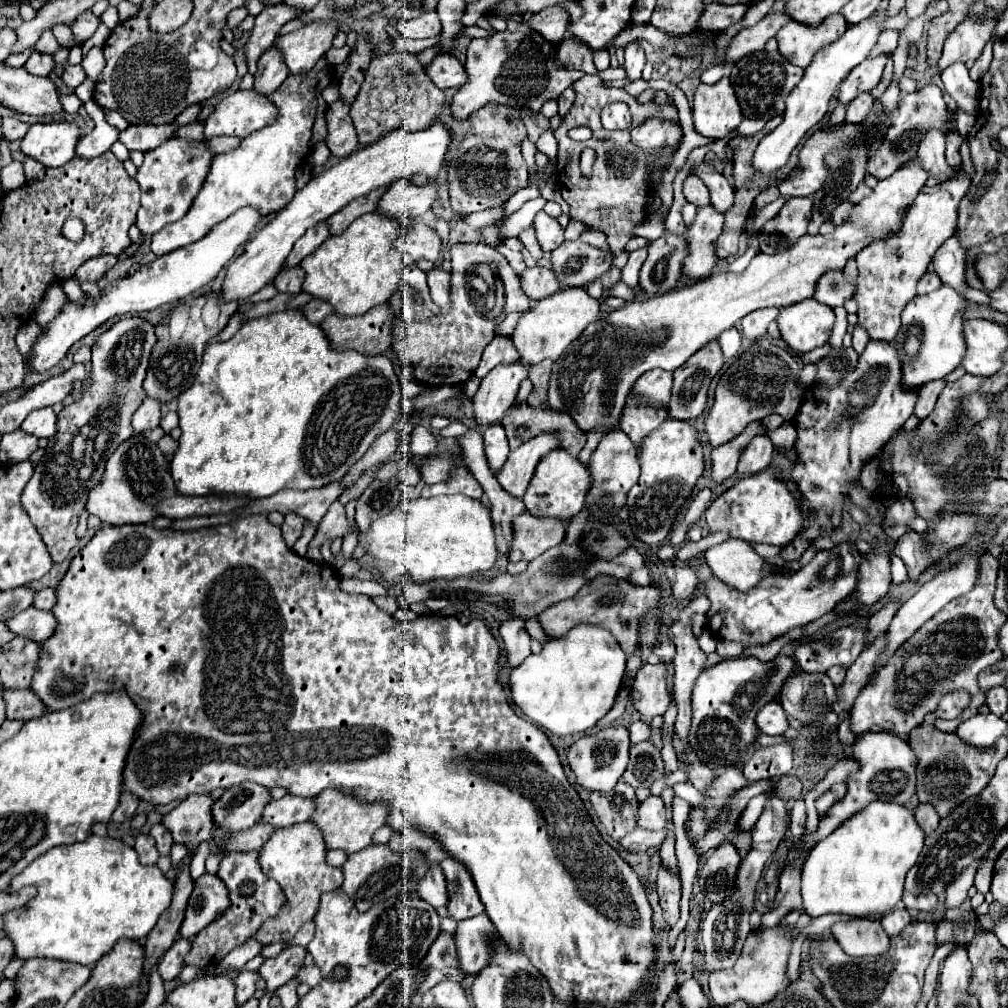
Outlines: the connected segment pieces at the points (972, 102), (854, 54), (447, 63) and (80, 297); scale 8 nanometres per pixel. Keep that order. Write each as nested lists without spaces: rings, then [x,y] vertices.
[[[953,63],[941,73],[945,91],[967,113],[977,115],[977,91],[979,83],[969,77],[965,63]]]
[[[889,9],[875,11],[871,17],[863,19],[861,23],[851,25],[837,41],[833,41],[831,45],[817,51],[809,69],[805,69],[805,77],[803,77],[801,85],[797,85],[797,89],[793,89],[793,93],[789,93],[789,97],[785,99],[787,109],[785,109],[781,125],[773,133],[769,133],[767,137],[763,137],[759,141],[759,147],[757,147],[755,157],[753,157],[755,173],[769,173],[771,175],[771,173],[779,171],[781,167],[785,167],[791,151],[799,145],[801,137],[825,117],[827,107],[829,107],[829,99],[839,89],[841,81],[849,75],[851,69],[855,69],[857,65],[861,65],[869,57],[879,35],[883,33],[883,23],[887,19],[887,11]]]
[[[439,53],[429,67],[425,67],[425,73],[431,77],[431,81],[435,85],[439,85],[441,89],[449,89],[449,87],[461,87],[467,83],[467,71],[465,65],[451,53]]]
[[[74,278],[61,282],[61,285],[63,285],[63,290],[71,301],[83,303],[85,299],[85,293],[83,292],[77,281],[74,280]]]

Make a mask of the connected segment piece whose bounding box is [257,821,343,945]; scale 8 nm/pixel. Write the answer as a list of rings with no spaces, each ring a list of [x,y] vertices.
[[[313,821],[281,827],[271,835],[267,845],[259,851],[259,863],[261,869],[281,885],[281,889],[287,895],[287,905],[273,921],[269,921],[267,927],[261,927],[257,931],[257,941],[265,945],[275,941],[291,941],[295,933],[301,929],[301,925],[313,921],[315,903],[319,901],[319,895],[341,887],[343,869],[327,865],[325,855],[327,855],[327,845],[323,833],[321,829],[317,829]]]

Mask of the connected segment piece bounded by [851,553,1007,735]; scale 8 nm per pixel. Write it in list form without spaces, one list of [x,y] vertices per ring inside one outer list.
[[[985,553],[981,557],[981,575],[977,579],[977,585],[973,587],[971,593],[967,593],[965,597],[957,597],[953,601],[949,601],[949,605],[945,605],[945,609],[941,609],[937,615],[933,615],[921,629],[917,629],[917,633],[913,633],[887,661],[885,667],[877,669],[877,673],[873,675],[873,679],[869,681],[869,685],[865,685],[859,693],[859,697],[853,703],[851,709],[851,729],[855,733],[865,733],[869,729],[883,729],[889,733],[897,733],[897,735],[907,735],[915,725],[919,725],[923,721],[923,717],[931,711],[937,711],[939,699],[955,689],[965,689],[971,693],[973,701],[971,705],[963,711],[963,715],[959,719],[953,721],[943,721],[937,719],[935,727],[939,731],[947,731],[947,733],[955,733],[957,725],[973,715],[979,713],[979,707],[985,705],[985,691],[981,691],[979,683],[977,683],[977,675],[981,671],[985,671],[991,665],[997,665],[999,661],[1003,661],[1003,651],[999,649],[999,629],[1001,625],[1005,625],[1007,615],[1003,611],[999,611],[993,603],[993,593],[995,593],[995,579],[999,573],[999,559],[993,557],[991,553]]]

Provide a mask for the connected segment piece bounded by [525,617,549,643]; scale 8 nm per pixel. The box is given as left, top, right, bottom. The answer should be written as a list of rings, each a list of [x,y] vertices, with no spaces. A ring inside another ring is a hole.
[[[529,619],[529,625],[525,625],[527,627],[527,631],[529,631],[529,635],[533,637],[533,639],[537,639],[539,643],[545,643],[547,639],[549,639],[549,635],[545,633],[545,629],[541,627],[541,623],[539,623],[539,619]]]

